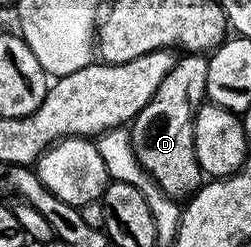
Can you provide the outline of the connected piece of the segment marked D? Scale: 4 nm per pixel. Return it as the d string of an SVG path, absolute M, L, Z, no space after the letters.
M186 53L175 58L172 73L160 81L160 89L156 89L152 101L140 109L128 127L136 161L140 161L169 199L189 200L204 182L194 144L194 115L206 99L209 64L209 58L202 53Z

